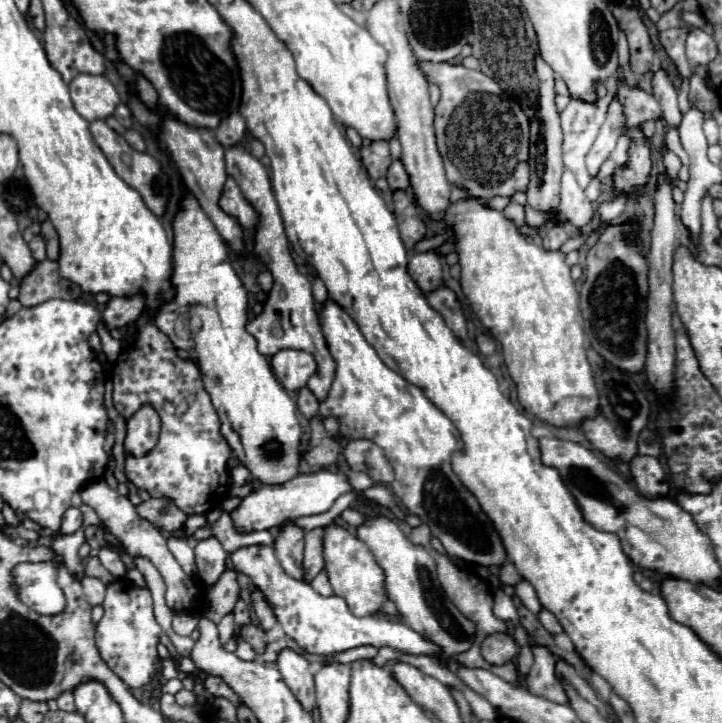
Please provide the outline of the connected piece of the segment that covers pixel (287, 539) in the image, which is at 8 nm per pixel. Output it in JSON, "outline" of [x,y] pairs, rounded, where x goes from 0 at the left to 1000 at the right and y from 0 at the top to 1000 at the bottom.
{"outline":[[[398,722],[389,733],[389,739],[381,744],[381,769],[392,788],[417,802],[417,769],[420,769],[420,741],[422,736],[411,730],[409,725]]]}

